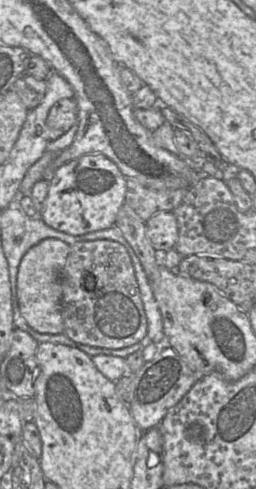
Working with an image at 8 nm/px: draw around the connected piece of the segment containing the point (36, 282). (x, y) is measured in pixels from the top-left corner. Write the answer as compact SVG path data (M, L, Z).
M50 238L31 247L21 260L17 274L19 310L28 325L42 334L63 334L61 312L62 288L60 273L69 255L70 246Z

